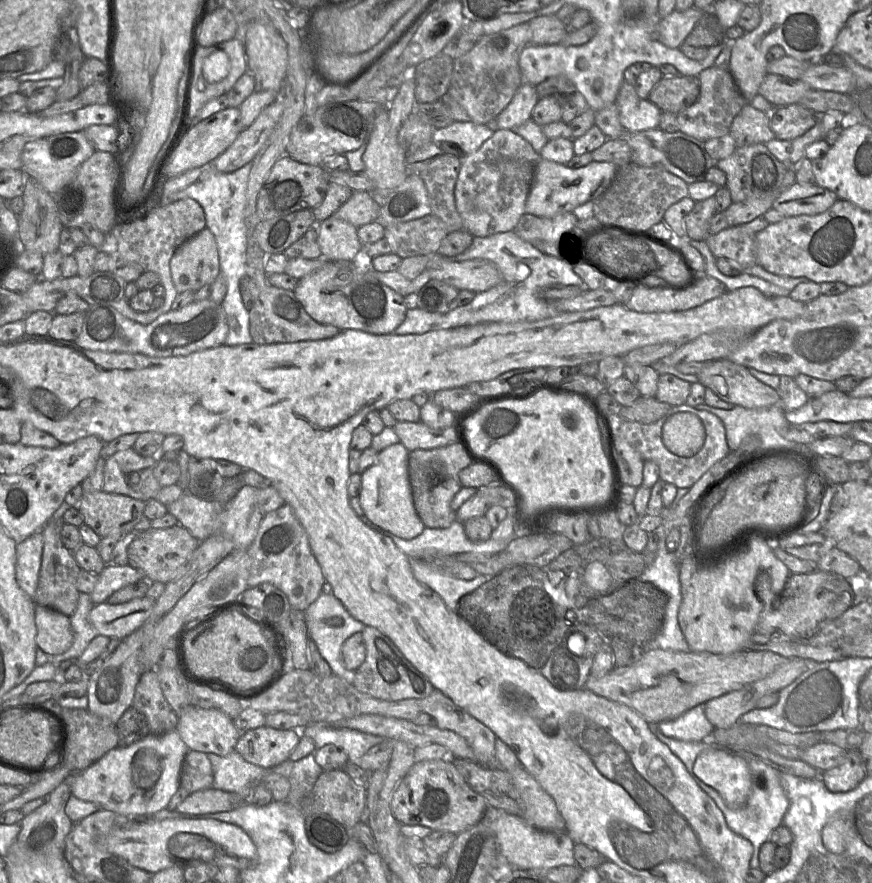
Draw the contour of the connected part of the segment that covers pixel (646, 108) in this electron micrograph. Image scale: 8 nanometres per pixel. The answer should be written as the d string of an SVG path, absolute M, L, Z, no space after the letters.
M624 81L616 97L619 120L627 132L659 127L662 111L648 99L641 99L633 85Z

